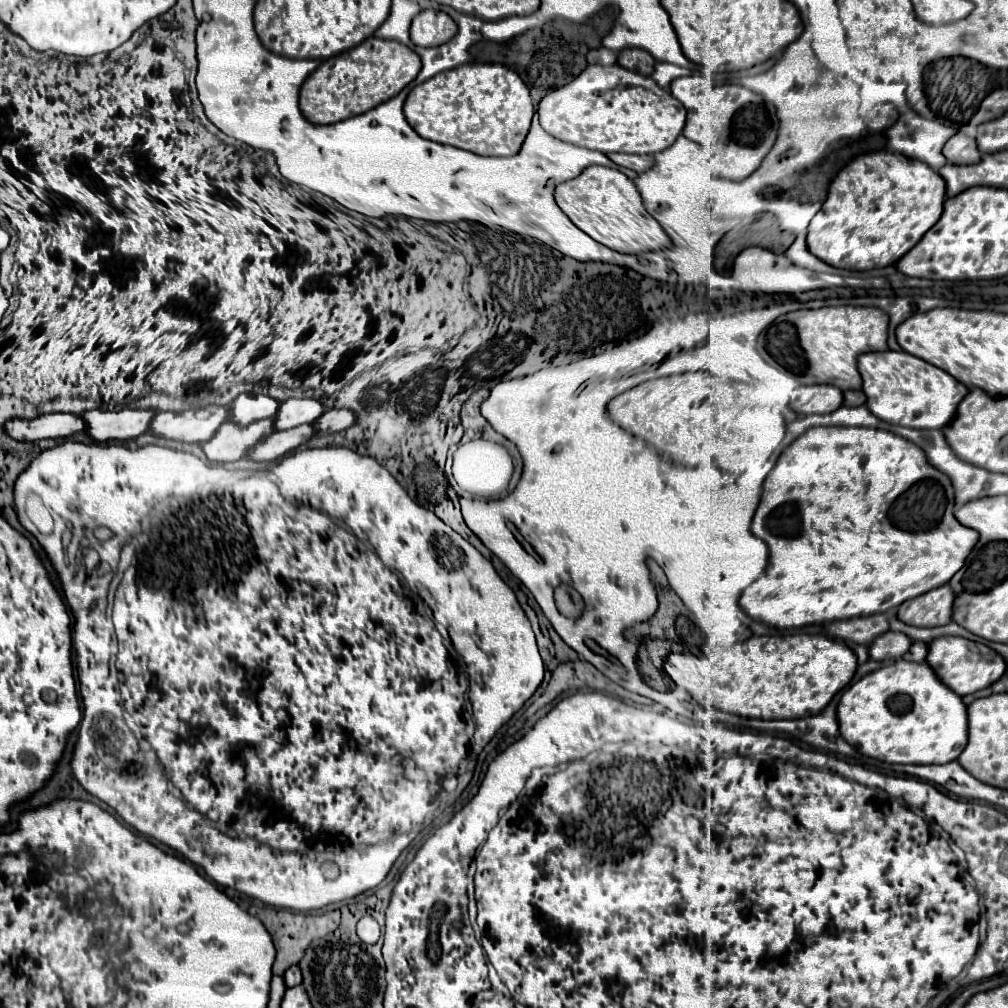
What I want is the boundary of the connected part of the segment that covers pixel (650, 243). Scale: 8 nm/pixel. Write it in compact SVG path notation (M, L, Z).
M590 165L576 179L560 183L554 197L558 207L578 229L618 253L642 253L672 247L666 231L646 211L636 185L618 169Z

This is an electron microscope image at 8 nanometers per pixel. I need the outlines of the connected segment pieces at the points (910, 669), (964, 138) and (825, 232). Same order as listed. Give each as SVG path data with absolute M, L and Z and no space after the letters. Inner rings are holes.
M906 659L880 667L848 687L838 703L838 723L842 737L854 749L866 757L886 763L950 763L958 759L968 743L968 711L962 703L962 697L944 687L944 683L936 679L934 671L930 671L928 663L912 663Z
M958 131L942 149L944 157L954 165L974 165L980 161L980 151L976 147L976 141L962 131Z
M884 151L860 155L830 183L822 209L808 225L808 249L824 263L848 271L880 269L850 265L894 265L936 225L944 211L944 199L944 179L920 159Z

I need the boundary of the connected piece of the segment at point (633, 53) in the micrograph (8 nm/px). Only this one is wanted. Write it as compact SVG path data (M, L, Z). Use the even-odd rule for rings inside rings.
M622 49L618 53L618 65L630 71L638 71L640 75L652 75L654 63L654 57L642 49Z

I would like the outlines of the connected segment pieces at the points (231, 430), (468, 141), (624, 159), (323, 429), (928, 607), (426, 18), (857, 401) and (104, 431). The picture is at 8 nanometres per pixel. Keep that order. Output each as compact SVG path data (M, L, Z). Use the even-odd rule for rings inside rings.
M274 419L254 421L246 427L226 423L210 441L202 443L202 449L212 463L238 461L246 457L250 447L256 447L258 441L262 443L262 439L270 437L270 433L274 433Z
M466 63L416 85L404 105L412 129L442 145L452 145L476 155L516 155L534 115L528 87L520 75L500 63Z
M610 153L608 155L616 165L634 169L636 173L644 173L654 165L654 157L652 155L626 155L626 153Z
M330 409L314 425L318 427L320 433L336 433L356 425L356 421L358 421L358 415L350 409Z
M942 585L902 603L898 607L898 617L914 627L938 627L952 621L952 609L954 591L950 591L950 585Z
M426 9L414 17L414 23L410 27L410 39L414 45L420 47L438 47L450 41L456 31L458 25L450 15L436 9Z
M844 391L844 405L848 407L858 407L866 403L864 391Z
M94 409L82 413L82 417L94 441L128 441L150 431L150 419L154 413L158 415L156 409L122 409L118 413Z

